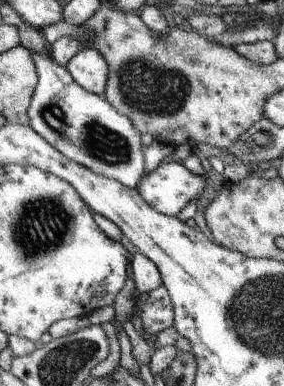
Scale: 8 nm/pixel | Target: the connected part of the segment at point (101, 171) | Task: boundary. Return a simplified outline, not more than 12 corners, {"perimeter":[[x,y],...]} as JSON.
{"perimeter":[[32,54],[30,127],[69,160],[136,188],[134,121]]}

